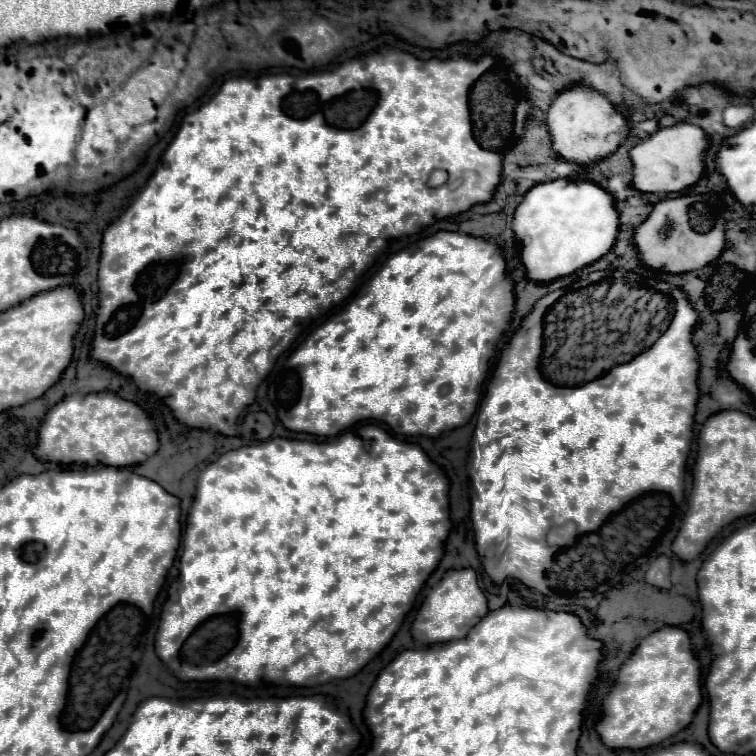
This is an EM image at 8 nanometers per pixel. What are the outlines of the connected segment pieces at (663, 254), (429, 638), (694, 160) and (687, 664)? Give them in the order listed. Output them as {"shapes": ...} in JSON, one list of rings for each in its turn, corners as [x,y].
{"shapes":[[[[682,195],[674,199],[664,199],[654,205],[652,213],[648,219],[636,229],[634,243],[638,247],[642,263],[654,269],[664,269],[668,273],[684,273],[684,271],[694,271],[700,269],[712,259],[720,257],[720,251],[724,249],[726,235],[724,235],[724,225],[716,225],[708,233],[698,233],[690,225],[690,215],[688,207],[694,203],[694,195]]],[[[474,569],[448,571],[446,577],[440,581],[440,585],[430,593],[430,601],[426,601],[420,607],[418,617],[412,625],[412,635],[418,637],[424,645],[462,639],[486,613],[488,613],[488,599],[478,585],[476,571]]],[[[676,123],[656,131],[630,151],[634,163],[634,187],[644,193],[676,193],[694,185],[704,173],[708,147],[710,141],[706,131],[692,123]]],[[[662,627],[660,631],[650,633],[640,641],[632,657],[620,667],[616,685],[604,699],[604,717],[598,721],[596,731],[600,733],[604,745],[612,749],[644,749],[658,745],[660,741],[676,735],[686,725],[690,725],[696,709],[702,703],[702,685],[700,685],[700,663],[692,653],[690,635],[680,627]]]]}

